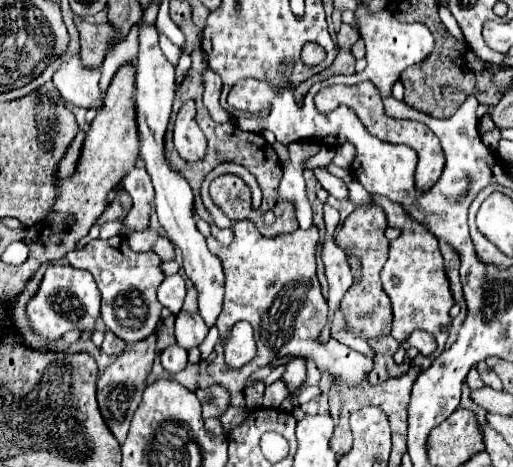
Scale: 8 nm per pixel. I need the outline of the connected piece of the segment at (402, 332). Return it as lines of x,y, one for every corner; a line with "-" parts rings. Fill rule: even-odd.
374,196
374,200
378,206
384,208
388,216
388,224
402,228
402,234
394,242
390,242
390,256
382,270
382,288
390,296
392,314
394,314
392,336
400,342
406,336
410,336
410,332
414,332
416,328
432,332
438,342
438,350
428,358
424,358
422,354
414,358
414,364
420,364
422,370
426,370
432,364
434,356
444,350
448,330
452,324
450,308
454,306
454,296
444,270
444,258
440,254
436,236
424,224
416,222
400,204
382,196

